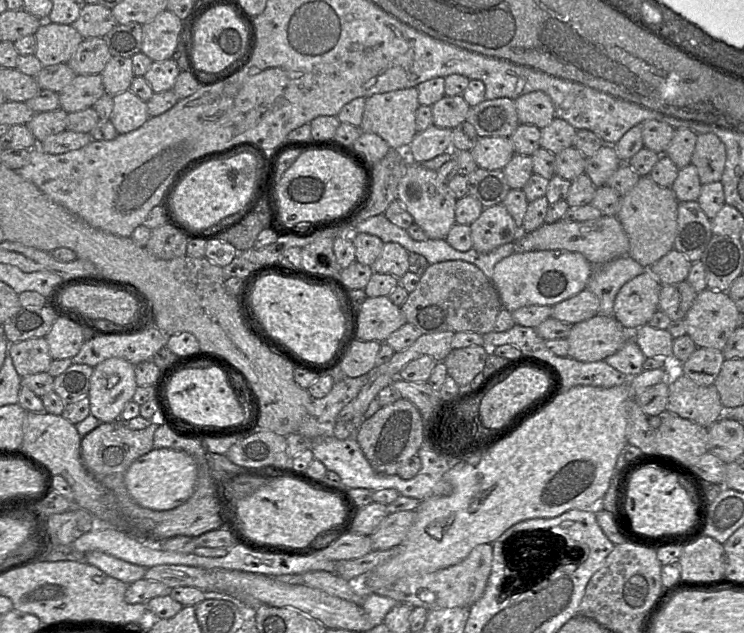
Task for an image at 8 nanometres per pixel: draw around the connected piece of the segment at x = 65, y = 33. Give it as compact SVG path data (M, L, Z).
M43 21L35 33L35 55L43 66L67 63L83 37L72 25Z

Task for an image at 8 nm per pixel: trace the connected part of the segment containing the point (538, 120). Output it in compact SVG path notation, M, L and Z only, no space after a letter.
M542 91L527 93L514 103L520 124L533 125L541 130L555 118L552 100Z

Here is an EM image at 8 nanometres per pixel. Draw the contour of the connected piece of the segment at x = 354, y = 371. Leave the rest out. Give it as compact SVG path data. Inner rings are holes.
M354 340L342 359L340 371L352 378L368 375L375 368L375 359L380 348L379 341Z

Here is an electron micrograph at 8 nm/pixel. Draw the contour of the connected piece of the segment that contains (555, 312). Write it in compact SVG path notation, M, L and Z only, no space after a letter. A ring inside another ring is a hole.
M587 288L551 307L552 318L572 325L599 314L599 300Z

